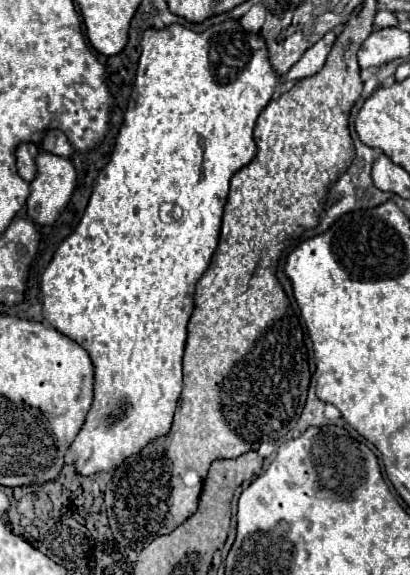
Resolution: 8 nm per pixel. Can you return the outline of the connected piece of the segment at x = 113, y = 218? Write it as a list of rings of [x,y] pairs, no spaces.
[[[227,19],[225,23],[217,23],[201,33],[191,31],[183,25],[167,25],[163,29],[147,29],[143,33],[143,43],[141,43],[141,57],[139,57],[137,66],[137,85],[133,87],[129,107],[125,113],[125,123],[121,127],[121,137],[115,143],[113,155],[105,169],[99,173],[91,199],[87,203],[87,209],[73,231],[59,249],[55,251],[51,263],[47,265],[43,277],[41,277],[41,293],[43,293],[43,317],[45,321],[55,327],[59,333],[67,335],[75,343],[79,343],[91,357],[93,367],[95,367],[95,401],[89,409],[89,415],[85,419],[83,429],[79,431],[77,439],[71,445],[71,451],[75,455],[75,467],[77,473],[81,475],[93,475],[105,469],[115,469],[119,467],[127,457],[139,453],[149,441],[167,435],[173,423],[173,411],[177,407],[179,395],[181,395],[181,359],[185,351],[185,339],[187,339],[187,323],[191,319],[191,313],[195,309],[193,295],[195,295],[195,285],[207,271],[211,257],[217,249],[219,243],[219,229],[221,229],[221,217],[223,217],[223,207],[227,203],[227,193],[229,193],[229,181],[233,173],[239,171],[239,167],[245,167],[253,157],[255,157],[255,141],[253,141],[253,127],[255,119],[261,113],[261,109],[271,101],[271,95],[275,89],[285,83],[285,81],[299,81],[303,77],[315,75],[335,41],[335,33],[329,31],[319,43],[315,43],[311,49],[305,51],[305,55],[295,63],[285,75],[277,75],[269,63],[269,51],[265,47],[265,39],[261,33],[251,33],[243,29],[239,19]]]

